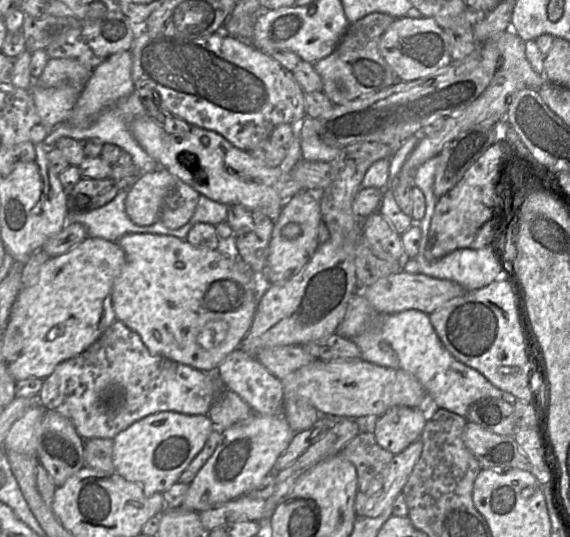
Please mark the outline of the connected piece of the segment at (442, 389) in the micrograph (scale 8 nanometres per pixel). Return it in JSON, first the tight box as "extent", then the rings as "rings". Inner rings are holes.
{"extent":[351,310,504,417],"rings":[[[419,310],[380,314],[379,320],[351,339],[361,352],[361,360],[412,374],[425,389],[433,408],[443,408],[465,417],[469,406],[483,397],[500,398],[504,393],[481,373],[457,361],[436,334],[429,315]]]}

